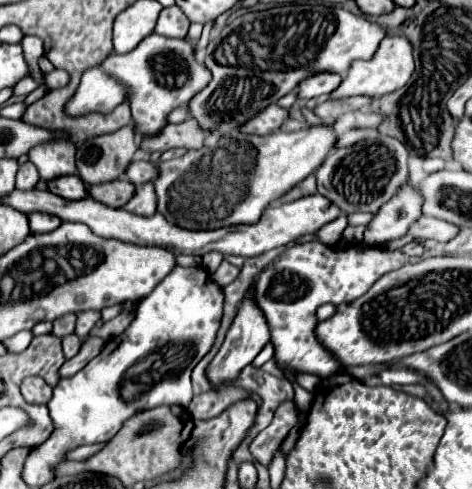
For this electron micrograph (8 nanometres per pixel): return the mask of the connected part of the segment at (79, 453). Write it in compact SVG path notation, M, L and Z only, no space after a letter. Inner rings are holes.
M103 442L103 444L79 446L79 448L75 448L75 450L69 454L69 460L79 460L79 462L85 462L85 460L89 460L89 458L91 458L91 454L97 454L99 450L103 450L103 448L105 448L105 444L107 444L107 442Z

